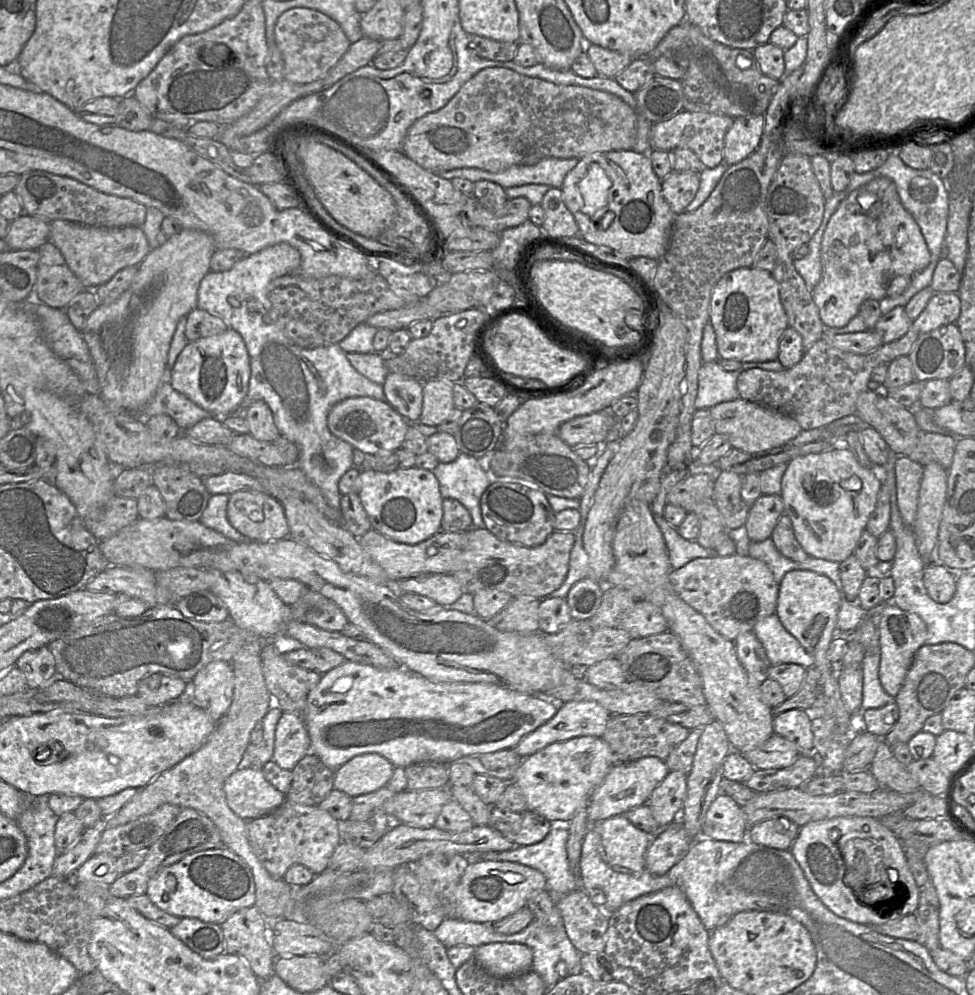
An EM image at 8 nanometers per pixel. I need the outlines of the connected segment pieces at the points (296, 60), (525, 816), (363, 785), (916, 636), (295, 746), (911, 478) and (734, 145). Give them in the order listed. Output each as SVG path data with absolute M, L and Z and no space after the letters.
M303 7L288 9L279 16L274 40L283 57L284 79L296 84L324 78L351 45L337 22L318 10Z
M490 805L487 826L509 839L515 846L542 841L551 831L551 821L533 810L511 812Z
M378 753L360 754L335 770L334 788L351 797L371 793L388 784L394 768Z
M882 602L884 606L877 619L880 641L879 680L887 694L896 697L911 666L915 653L925 645L927 627L915 613L898 608L893 602Z
M283 711L275 731L272 761L292 770L310 753L310 738L304 722L294 713Z
M898 456L894 469L897 506L904 524L912 528L916 517L923 466L907 456Z
M764 115L733 119L733 124L724 138L723 160L727 165L736 164L755 151L765 124Z

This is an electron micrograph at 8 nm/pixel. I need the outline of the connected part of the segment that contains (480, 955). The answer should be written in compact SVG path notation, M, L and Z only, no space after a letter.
M495 942L474 950L474 958L490 975L509 978L532 970L532 950L523 944Z

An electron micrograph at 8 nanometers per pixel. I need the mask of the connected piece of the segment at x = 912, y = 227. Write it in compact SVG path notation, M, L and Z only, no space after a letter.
M888 177L876 178L853 190L830 217L821 241L822 276L814 287L812 297L826 327L841 328L859 313L866 299L880 301L887 294L891 278L913 276L928 266L931 260L921 229L899 198L895 183Z

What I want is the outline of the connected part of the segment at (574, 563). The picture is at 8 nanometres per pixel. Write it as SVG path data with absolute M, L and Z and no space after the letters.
M582 522L574 531L574 534L577 536L577 540L575 540L570 553L570 564L566 579L557 590L542 598L540 602L544 599L554 597L566 598L571 587L579 580L588 576L589 557L584 549L582 540L585 523L586 522Z

